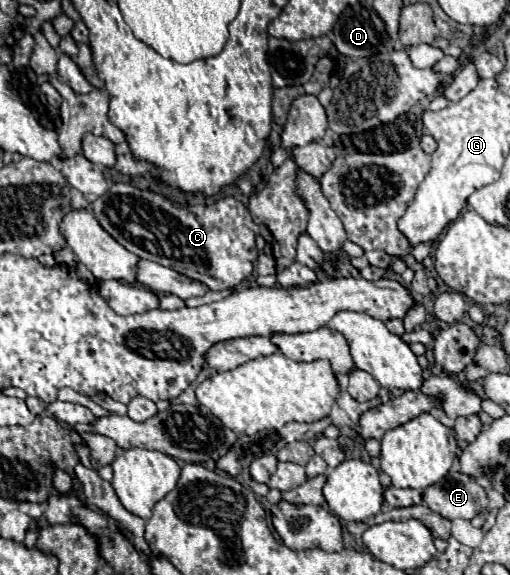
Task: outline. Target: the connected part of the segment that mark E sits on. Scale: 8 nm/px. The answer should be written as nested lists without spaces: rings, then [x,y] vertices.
[[[458,461],[454,463],[454,467],[448,471],[448,475],[444,479],[440,479],[436,485],[428,487],[424,491],[424,503],[434,511],[440,513],[446,519],[474,519],[478,513],[488,513],[488,495],[484,491],[482,485],[478,485],[478,481],[466,473],[460,471]]]

